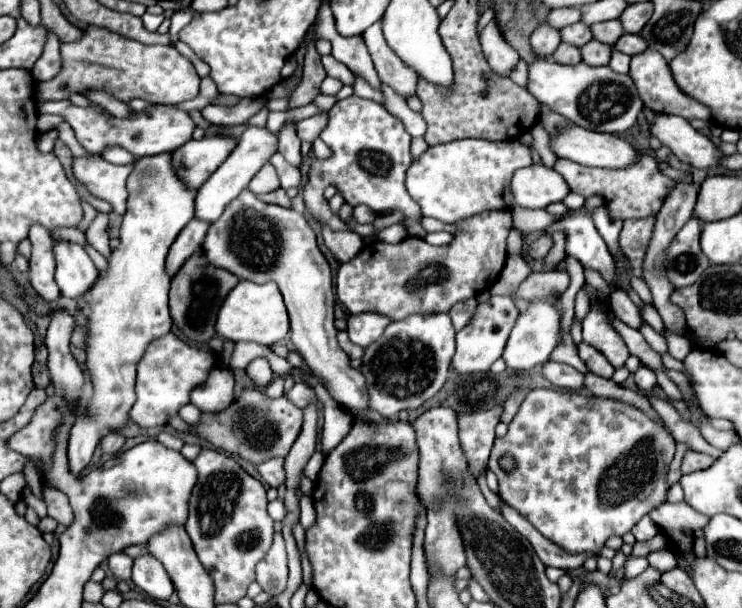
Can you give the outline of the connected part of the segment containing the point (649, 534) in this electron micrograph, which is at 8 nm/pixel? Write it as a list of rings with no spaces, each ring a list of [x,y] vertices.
[[[645,516],[645,518],[641,518],[641,520],[635,524],[635,528],[633,528],[631,532],[633,532],[633,536],[641,542],[641,540],[651,540],[651,538],[659,532],[659,528],[655,526],[655,522],[651,522],[649,516]]]

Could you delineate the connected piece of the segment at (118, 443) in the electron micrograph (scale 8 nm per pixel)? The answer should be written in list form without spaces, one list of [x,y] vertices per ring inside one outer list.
[[[111,432],[111,434],[107,434],[107,436],[103,438],[101,448],[103,448],[105,454],[115,454],[117,450],[121,450],[123,442],[125,442],[125,436],[123,436],[121,432]]]

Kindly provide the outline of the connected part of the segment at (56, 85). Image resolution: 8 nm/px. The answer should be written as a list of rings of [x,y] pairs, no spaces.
[[[87,28],[83,38],[61,44],[63,70],[49,82],[37,84],[39,100],[67,100],[73,92],[99,88],[127,102],[141,98],[149,104],[179,104],[199,94],[199,74],[175,46],[145,46],[103,28]]]

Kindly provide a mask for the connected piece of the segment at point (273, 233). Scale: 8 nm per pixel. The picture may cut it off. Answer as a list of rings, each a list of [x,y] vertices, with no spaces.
[[[243,190],[239,198],[227,204],[223,216],[209,228],[203,242],[203,254],[211,266],[223,268],[239,280],[251,280],[257,284],[275,282],[289,312],[291,340],[309,370],[325,380],[329,394],[341,406],[367,408],[363,374],[349,366],[349,358],[343,354],[335,338],[337,328],[333,326],[335,294],[331,268],[303,214],[293,208],[265,204],[249,190]]]

